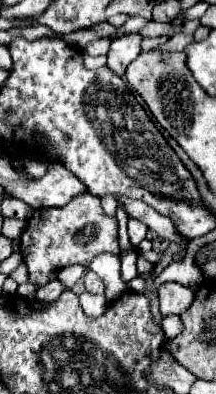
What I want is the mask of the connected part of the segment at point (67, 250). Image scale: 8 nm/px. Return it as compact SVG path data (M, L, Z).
M90 193L74 197L64 209L38 209L20 237L20 255L28 265L30 281L38 287L48 283L54 269L64 269L76 263L88 267L90 261L104 251L120 253L118 221L116 217L106 215L100 207L100 199Z

